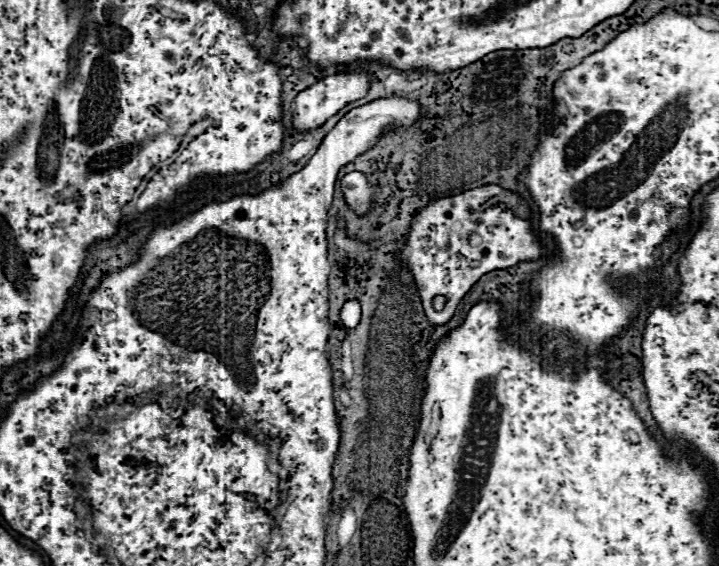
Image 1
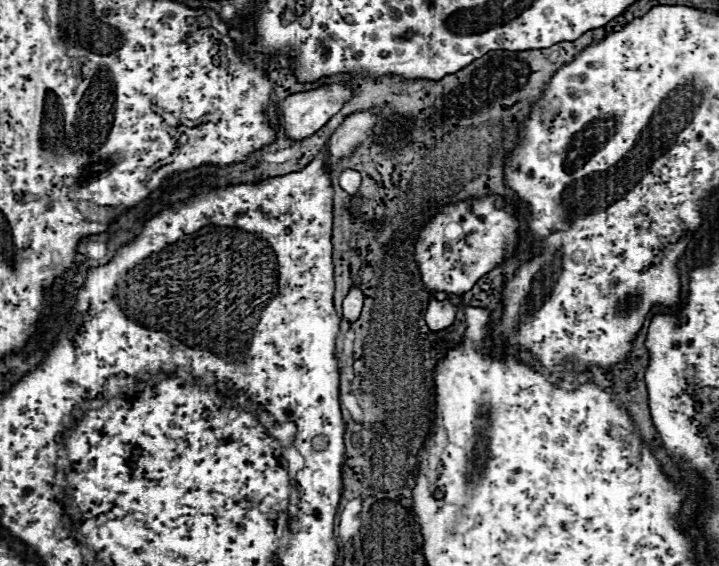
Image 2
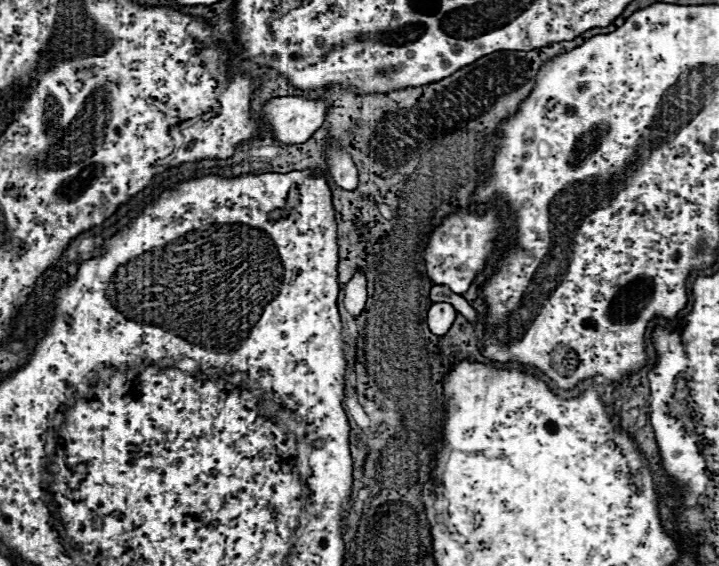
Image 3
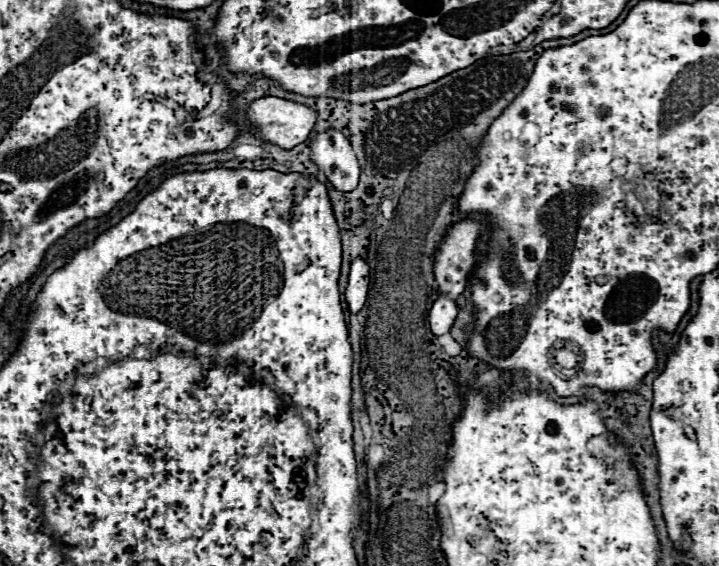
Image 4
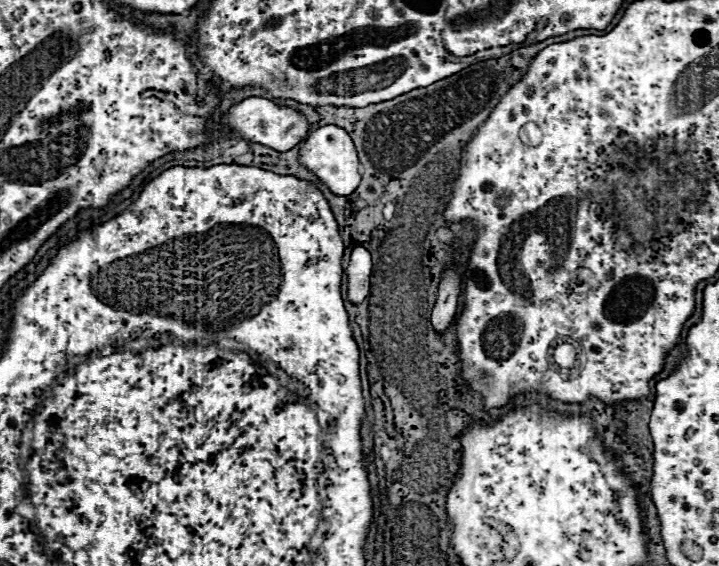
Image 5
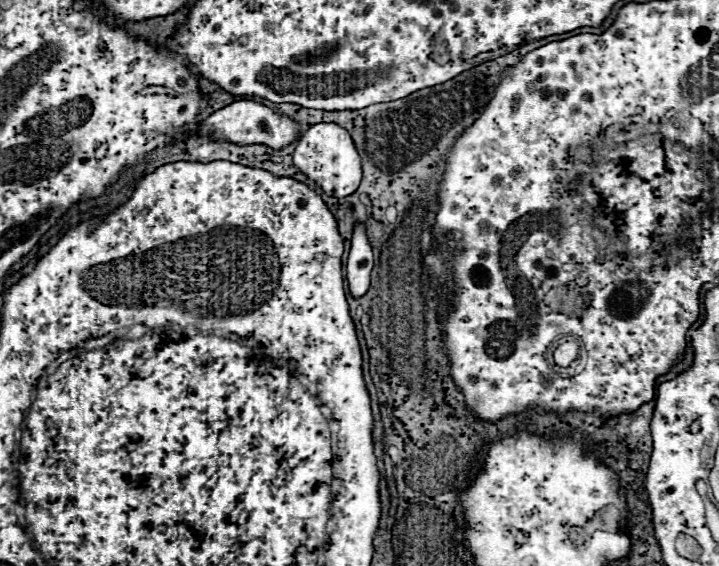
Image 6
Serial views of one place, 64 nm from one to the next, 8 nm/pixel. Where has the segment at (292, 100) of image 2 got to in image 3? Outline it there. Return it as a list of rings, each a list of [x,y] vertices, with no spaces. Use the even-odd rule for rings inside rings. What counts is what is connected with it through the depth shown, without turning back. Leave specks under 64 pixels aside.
[[[284,96],[270,100],[262,112],[276,140],[302,144],[324,124],[328,108],[330,104],[324,98]]]

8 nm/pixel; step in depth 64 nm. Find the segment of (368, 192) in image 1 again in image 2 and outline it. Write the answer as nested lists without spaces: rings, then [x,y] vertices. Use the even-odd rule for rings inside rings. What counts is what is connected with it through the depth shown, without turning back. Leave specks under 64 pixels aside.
[[[344,170],[344,172],[340,174],[338,182],[340,182],[342,190],[346,190],[346,192],[352,194],[352,196],[356,196],[358,190],[360,190],[360,184],[362,184],[362,176],[360,176],[360,172],[356,172],[356,170]]]

